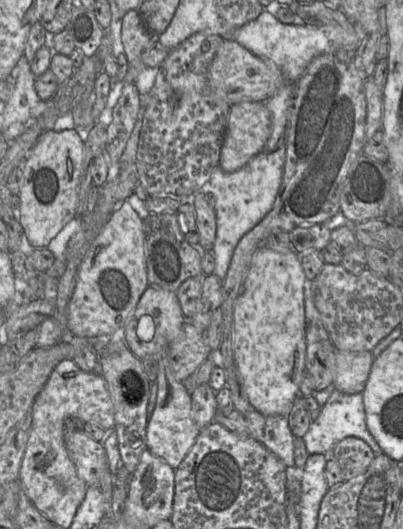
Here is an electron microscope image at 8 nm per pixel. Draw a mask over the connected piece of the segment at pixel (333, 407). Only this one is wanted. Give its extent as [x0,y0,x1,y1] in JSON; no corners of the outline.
[302,388,383,455]

